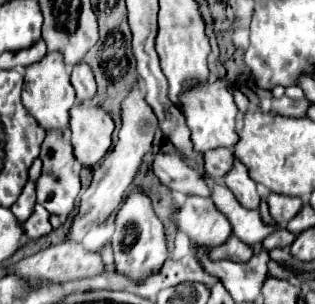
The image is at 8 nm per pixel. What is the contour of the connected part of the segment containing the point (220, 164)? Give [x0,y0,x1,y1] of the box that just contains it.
[204,147,234,181]

